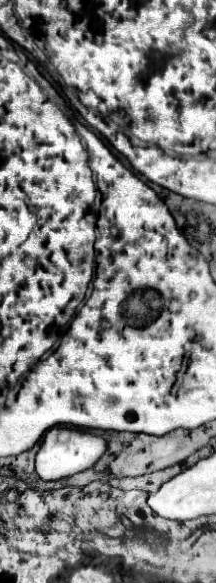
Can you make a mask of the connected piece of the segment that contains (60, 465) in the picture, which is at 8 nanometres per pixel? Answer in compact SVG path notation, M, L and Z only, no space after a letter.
M54 427L50 429L40 445L40 451L36 455L36 473L44 481L54 481L54 479L64 479L70 477L78 471L84 471L92 467L106 451L106 441L98 435L92 435L90 431L84 429L68 429L68 427Z

